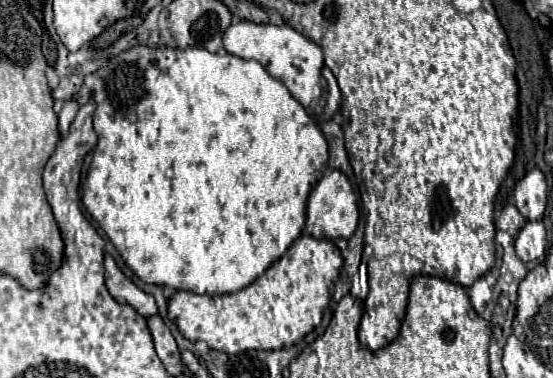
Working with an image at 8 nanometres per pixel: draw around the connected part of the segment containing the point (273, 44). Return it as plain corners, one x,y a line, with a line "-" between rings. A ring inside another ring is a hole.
235,19
223,35
225,51
241,57
245,61
259,61
267,73
279,79
289,93
305,107
305,111
319,123
329,121
341,107
341,91
337,87
337,79
331,69
325,65
325,57
319,45
311,39
303,37
289,25
257,25
251,21

